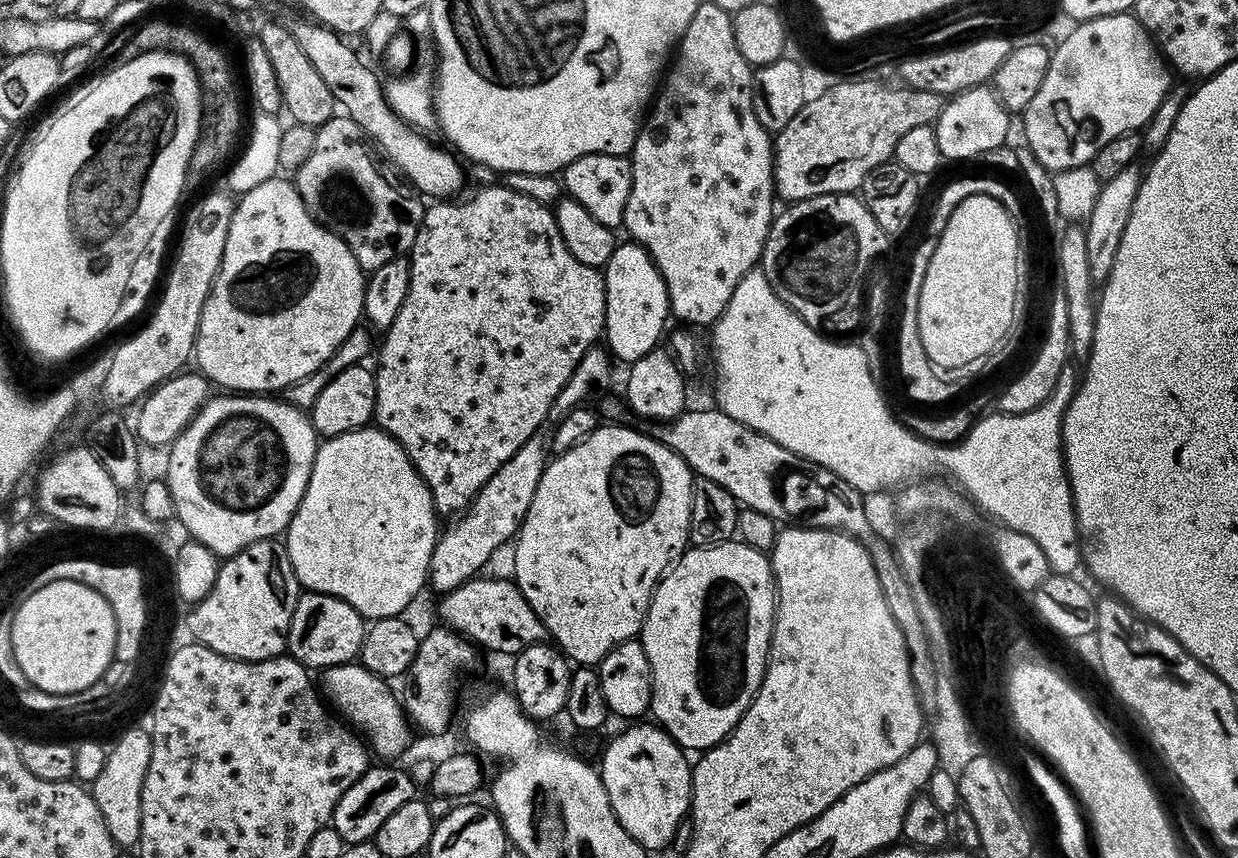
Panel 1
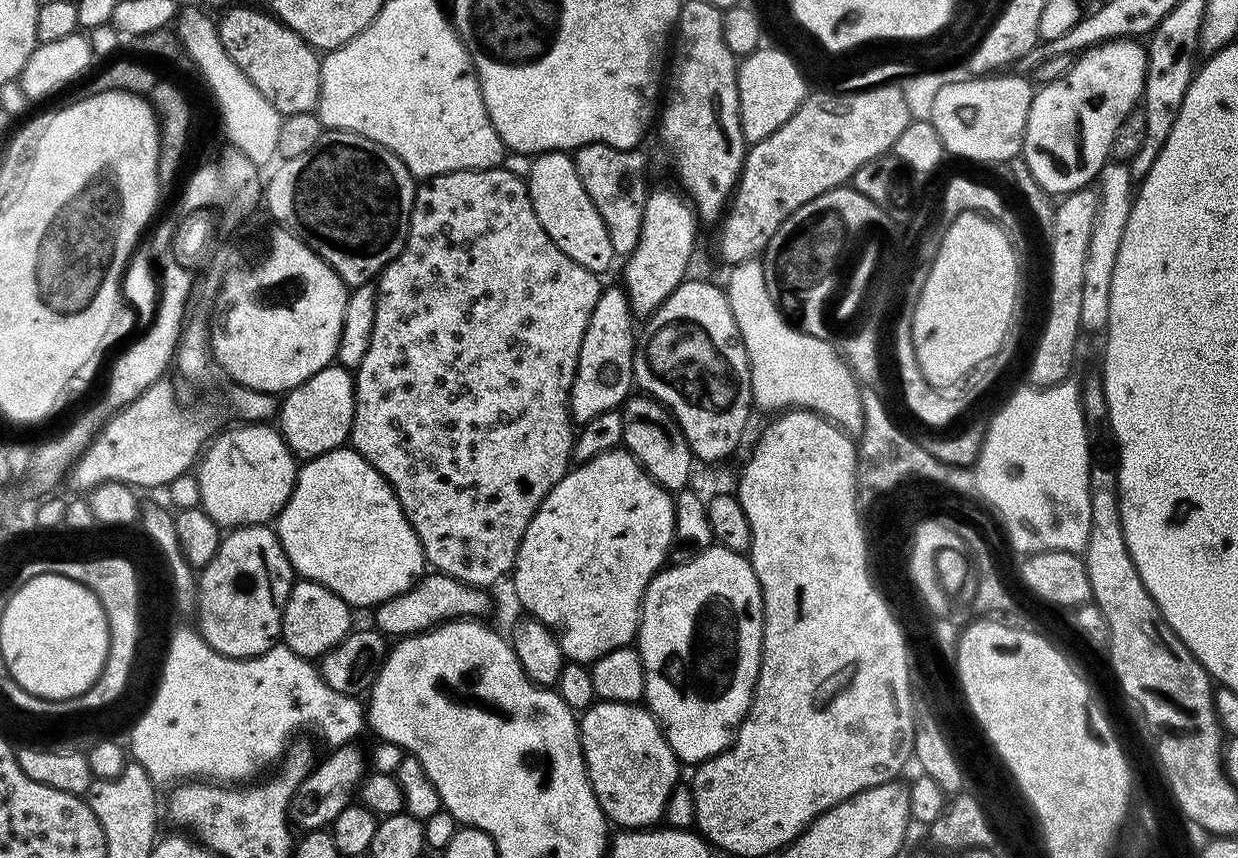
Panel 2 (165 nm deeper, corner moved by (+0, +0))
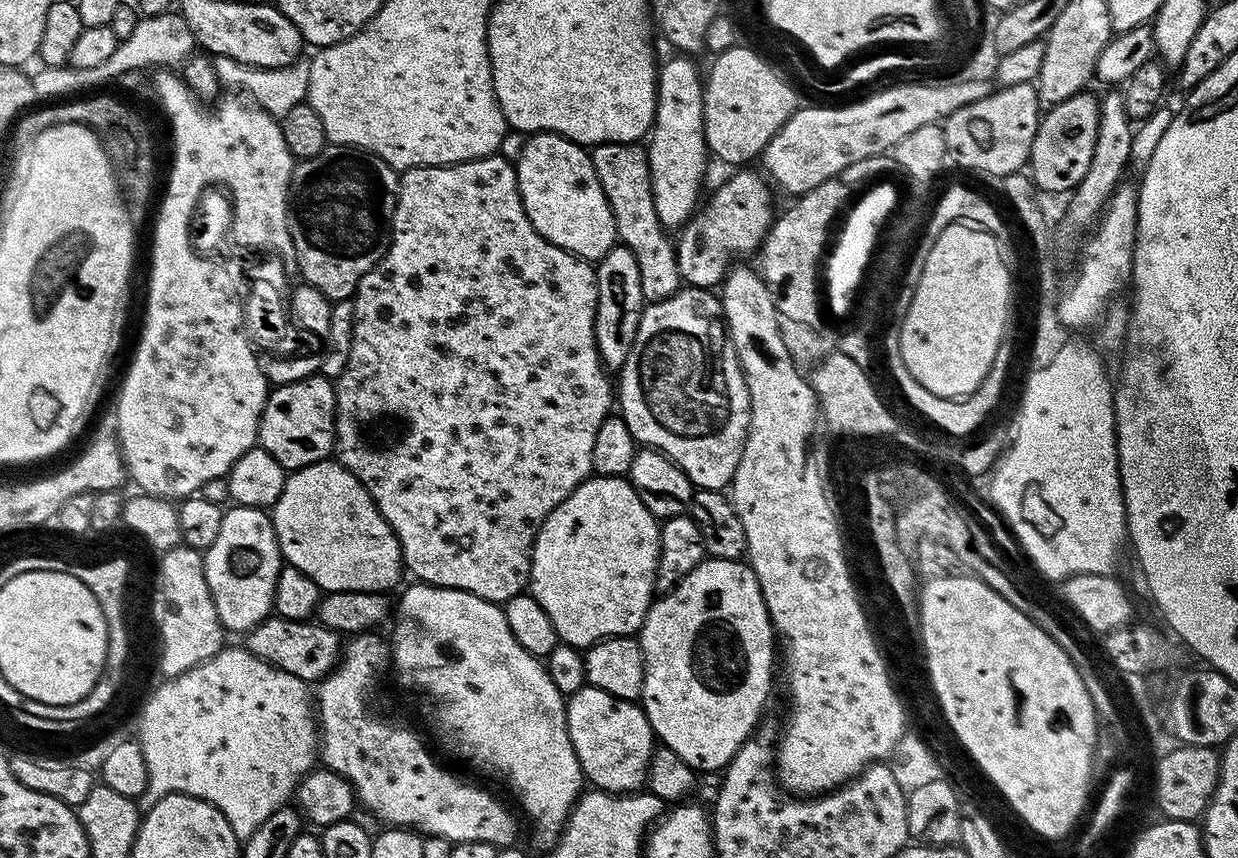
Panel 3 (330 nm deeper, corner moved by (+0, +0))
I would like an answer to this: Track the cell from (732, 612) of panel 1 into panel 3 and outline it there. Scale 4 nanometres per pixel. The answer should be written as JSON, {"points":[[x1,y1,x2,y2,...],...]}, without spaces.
{"points":[[705,558,665,592,668,593,661,600,653,599,638,633,644,651,642,707,663,747,674,750,697,773,719,773,755,733,752,731,768,704,772,692,772,648,774,652,772,620,758,578,743,559]]}

